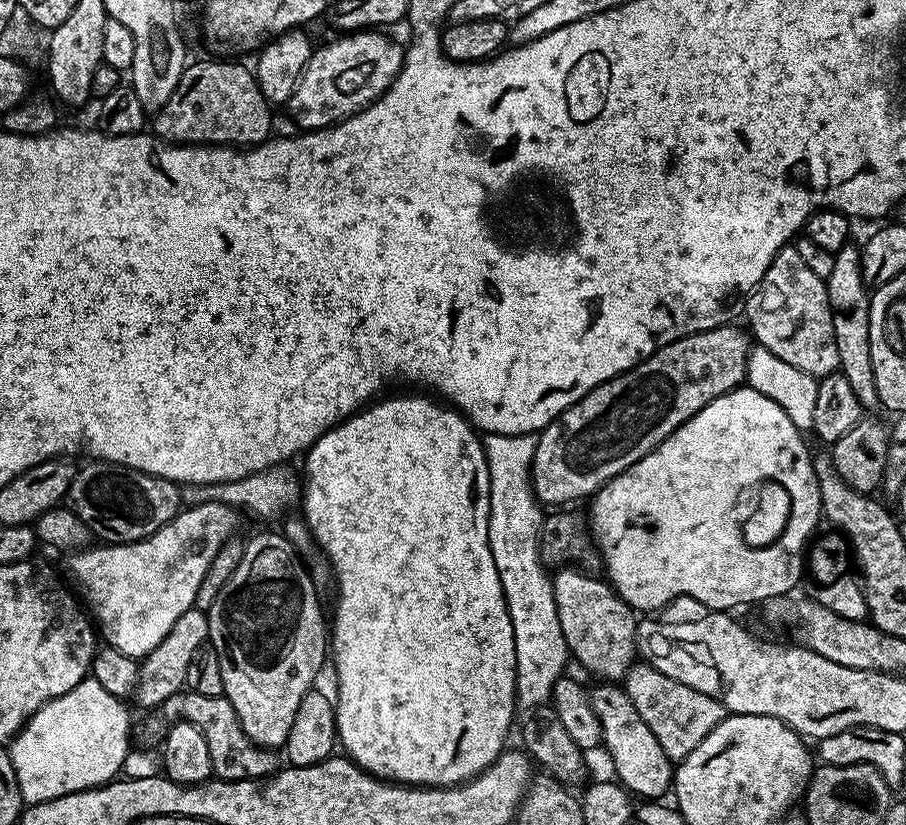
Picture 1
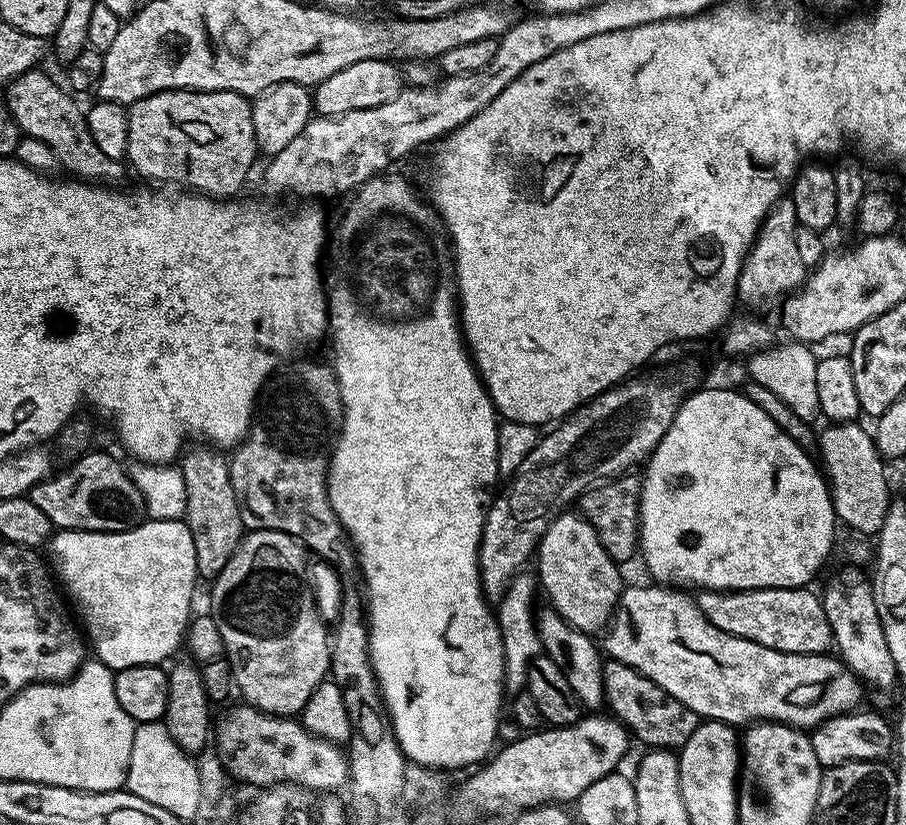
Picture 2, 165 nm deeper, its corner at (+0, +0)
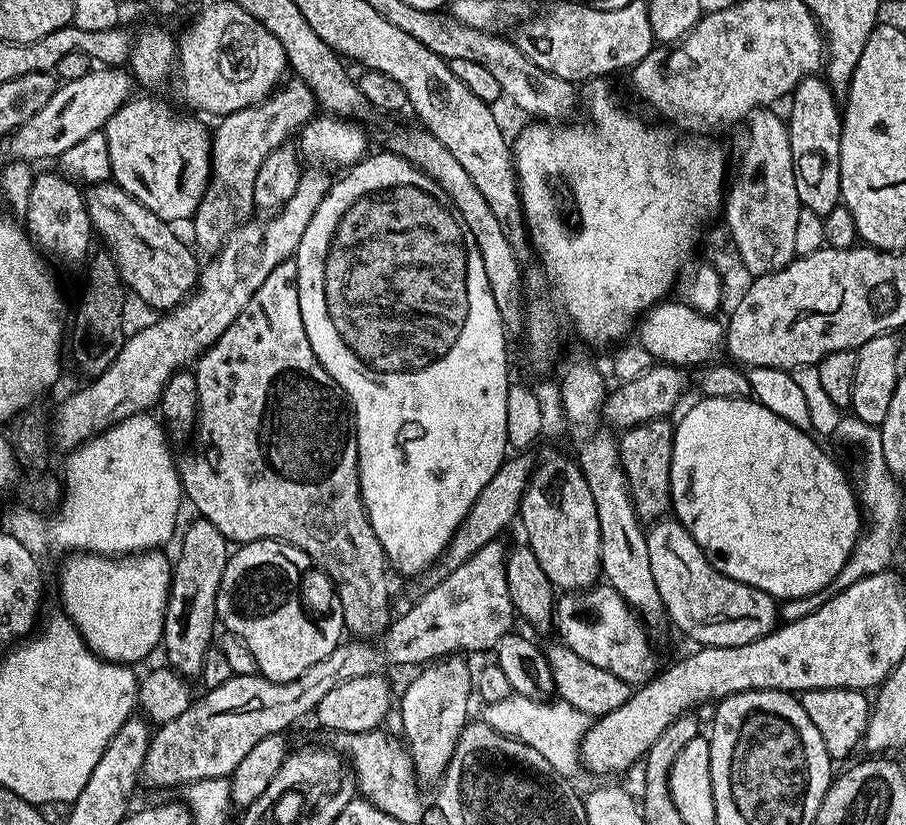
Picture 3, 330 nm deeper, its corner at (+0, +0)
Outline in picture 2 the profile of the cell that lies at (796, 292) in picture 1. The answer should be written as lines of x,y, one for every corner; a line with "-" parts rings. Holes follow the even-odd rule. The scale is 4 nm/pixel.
791,198
781,199
780,203
765,218
764,227
760,229
759,236
753,242
752,249
749,250
747,258
744,259
744,265
740,268
736,294
741,305
743,303
760,304
763,300
774,299
775,296
780,296
780,298
787,297
789,294
796,292
804,283
806,269
802,262
802,257
798,254
798,246
794,243
797,227
794,202

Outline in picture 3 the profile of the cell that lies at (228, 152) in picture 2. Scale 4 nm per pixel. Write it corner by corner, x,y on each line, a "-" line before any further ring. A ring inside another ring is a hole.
130,98
103,126
110,148
111,179
169,222
191,221
212,173
210,128
200,120
175,120
154,100

